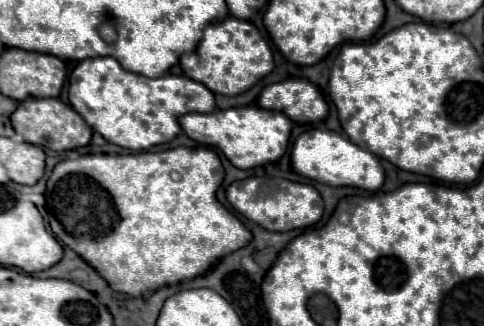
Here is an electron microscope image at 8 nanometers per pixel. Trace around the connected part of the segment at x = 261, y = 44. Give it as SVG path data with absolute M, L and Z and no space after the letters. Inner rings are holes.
M233 16L207 24L195 52L181 56L179 63L185 76L205 84L211 92L225 96L249 90L274 67L272 50L261 32L251 22L237 20Z

